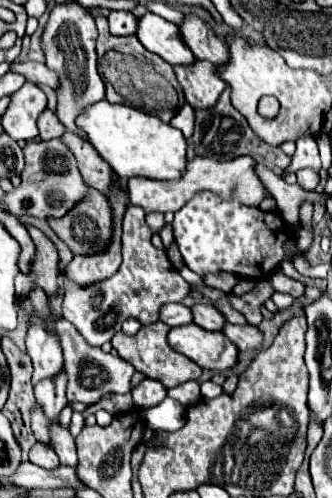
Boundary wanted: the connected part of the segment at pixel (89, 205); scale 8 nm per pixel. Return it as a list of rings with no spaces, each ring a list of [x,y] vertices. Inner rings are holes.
[[[90,188],[88,196],[76,202],[66,216],[50,218],[48,224],[74,254],[100,252],[106,246],[106,240],[110,240],[110,204],[106,204],[102,192]]]

